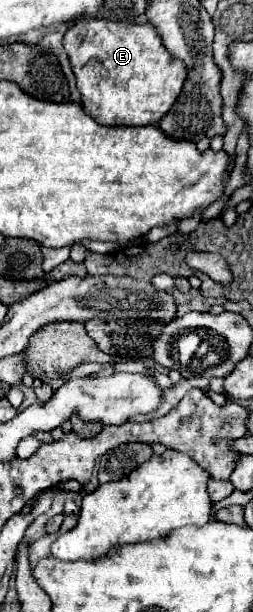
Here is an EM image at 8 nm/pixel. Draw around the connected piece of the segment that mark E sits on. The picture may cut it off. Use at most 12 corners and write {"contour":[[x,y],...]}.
{"contour":[[79,21],[63,47],[103,127],[157,123],[187,67],[151,23]]}

